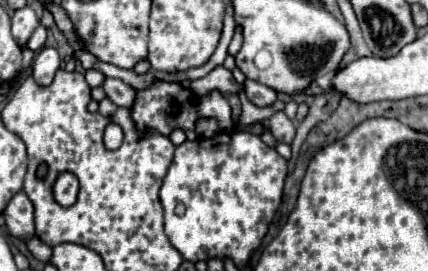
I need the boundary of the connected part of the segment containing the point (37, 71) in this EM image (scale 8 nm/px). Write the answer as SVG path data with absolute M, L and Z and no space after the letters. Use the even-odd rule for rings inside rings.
M42 47L32 63L32 77L40 83L40 85L50 85L54 79L54 73L60 67L60 55L54 47Z

